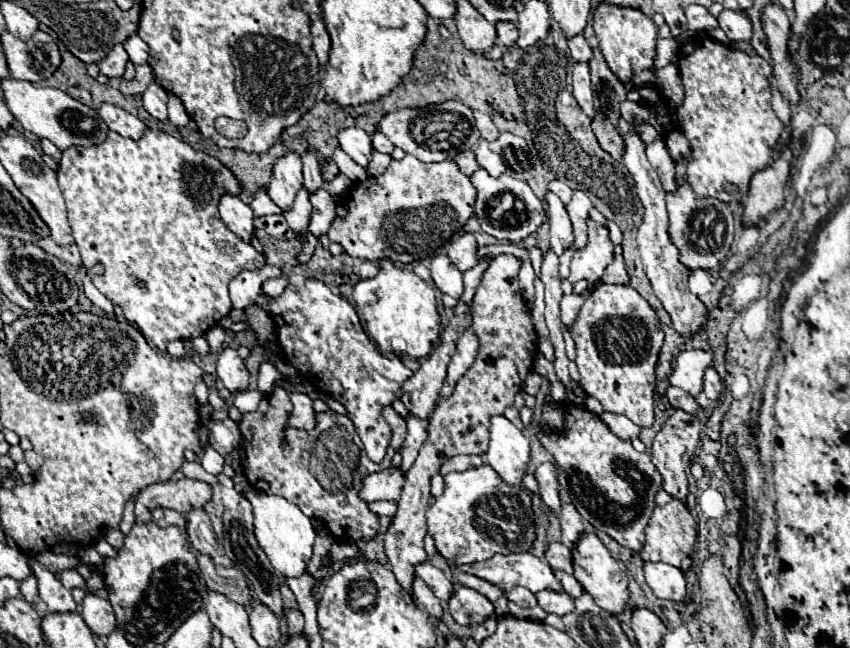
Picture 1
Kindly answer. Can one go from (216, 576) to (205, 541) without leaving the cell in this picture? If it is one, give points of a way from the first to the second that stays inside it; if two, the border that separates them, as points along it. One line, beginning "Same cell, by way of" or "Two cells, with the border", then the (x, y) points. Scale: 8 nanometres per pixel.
Two cells, with the border (195, 552), (207, 555), (208, 557), (210, 557), (210, 559), (212, 559), (212, 561), (216, 565), (221, 565), (225, 568), (230, 568), (234, 566)

